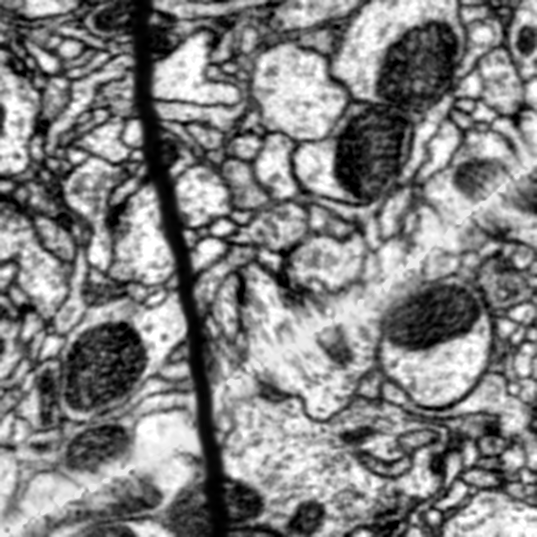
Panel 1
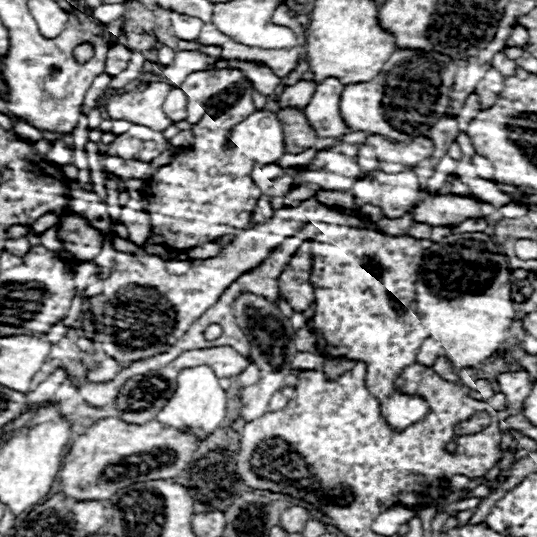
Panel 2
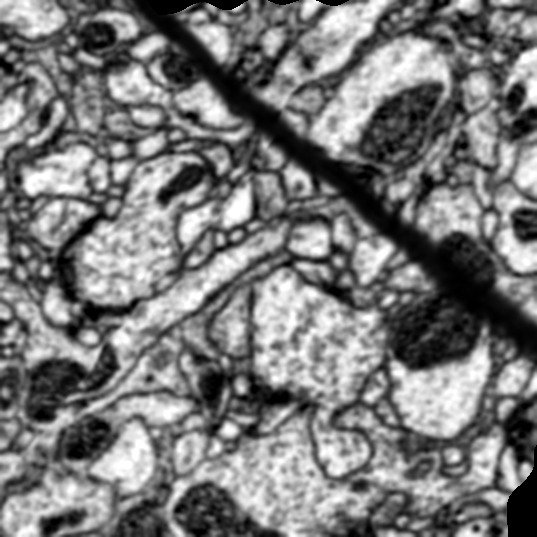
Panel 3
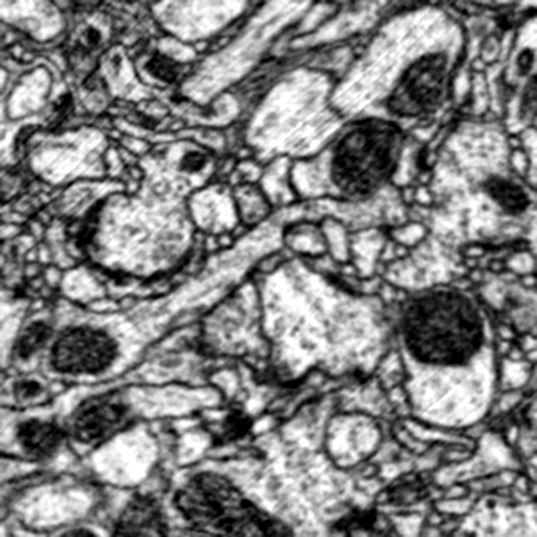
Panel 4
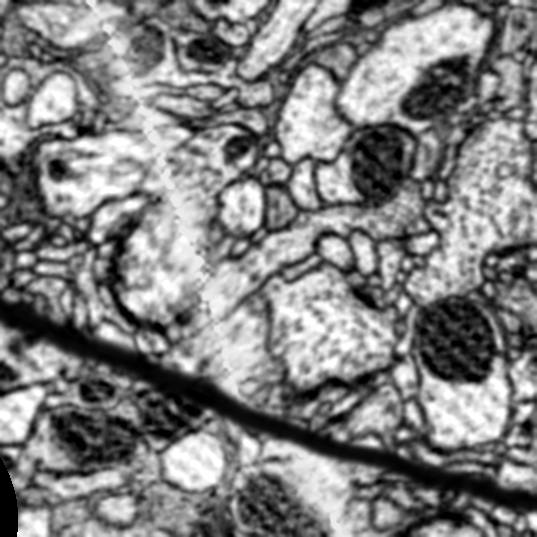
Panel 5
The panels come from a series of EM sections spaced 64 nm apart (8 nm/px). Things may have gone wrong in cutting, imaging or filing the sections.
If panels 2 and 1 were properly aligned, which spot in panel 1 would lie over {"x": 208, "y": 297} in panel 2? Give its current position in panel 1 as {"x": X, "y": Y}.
{"x": 178, "y": 331}

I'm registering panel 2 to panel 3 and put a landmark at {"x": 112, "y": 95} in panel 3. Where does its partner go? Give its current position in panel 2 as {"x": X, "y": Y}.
{"x": 158, "y": 9}

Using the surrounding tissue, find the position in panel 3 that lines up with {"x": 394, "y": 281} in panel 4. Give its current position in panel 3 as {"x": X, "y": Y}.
{"x": 395, "y": 291}

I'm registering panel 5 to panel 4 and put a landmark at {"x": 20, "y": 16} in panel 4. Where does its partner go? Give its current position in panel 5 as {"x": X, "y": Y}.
{"x": 44, "y": 19}

